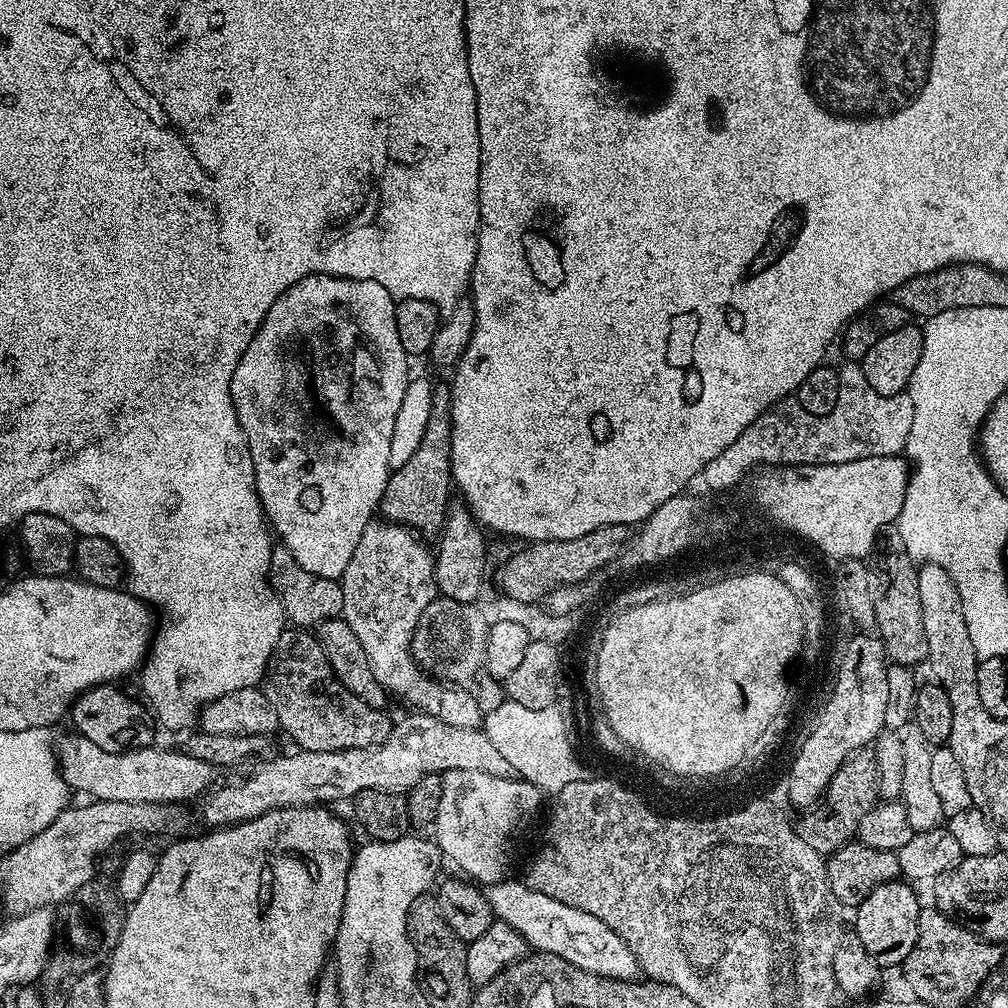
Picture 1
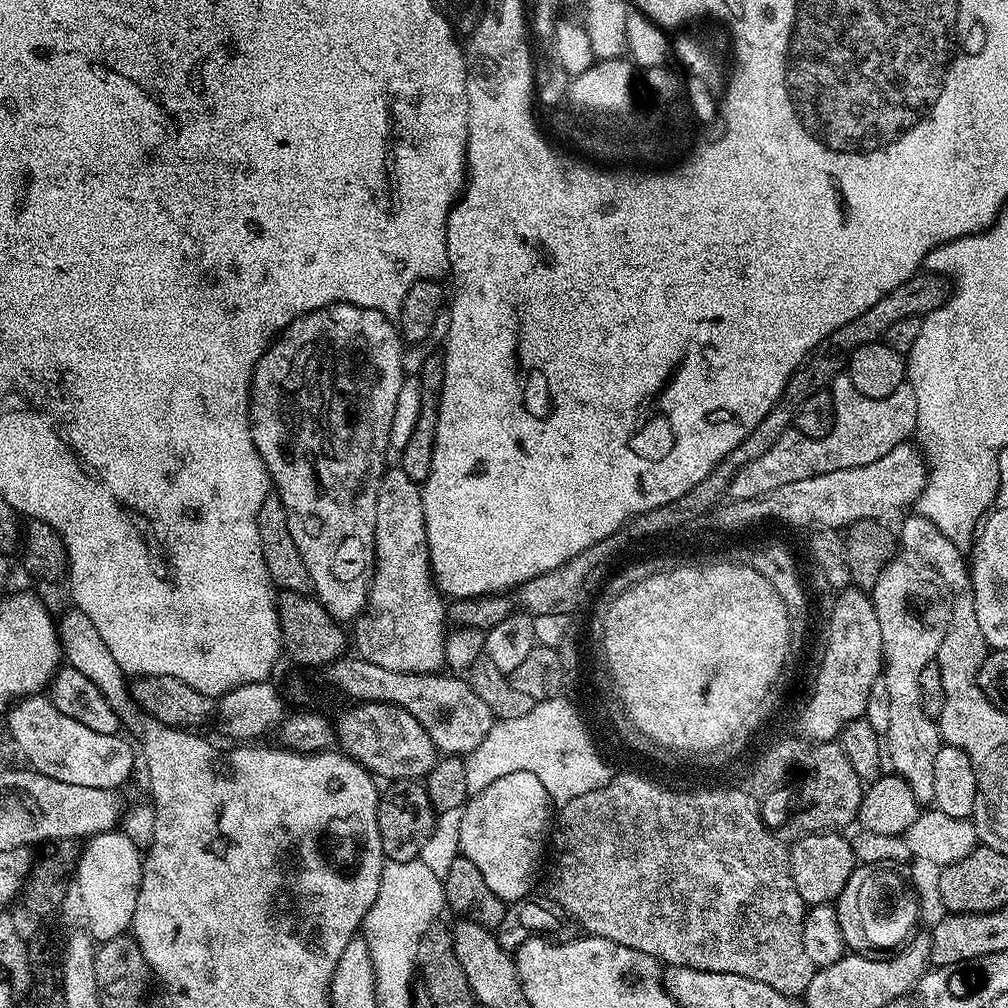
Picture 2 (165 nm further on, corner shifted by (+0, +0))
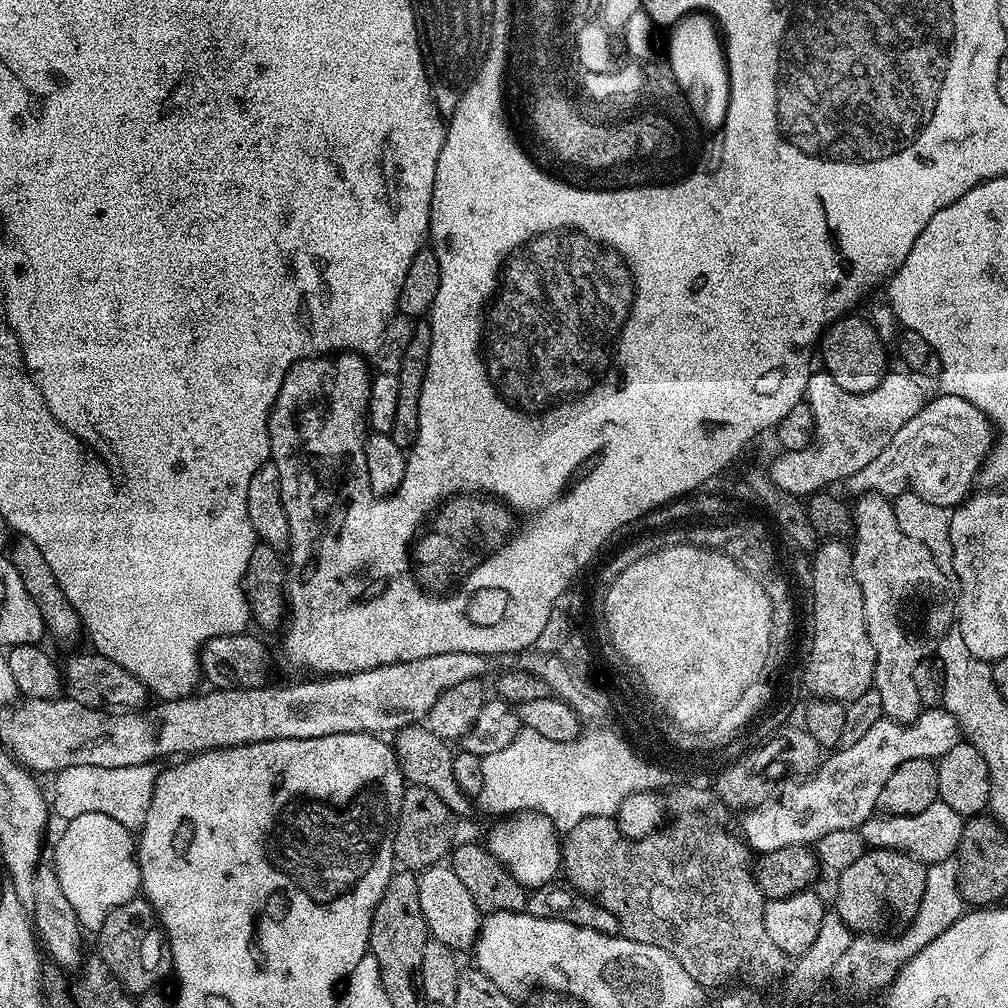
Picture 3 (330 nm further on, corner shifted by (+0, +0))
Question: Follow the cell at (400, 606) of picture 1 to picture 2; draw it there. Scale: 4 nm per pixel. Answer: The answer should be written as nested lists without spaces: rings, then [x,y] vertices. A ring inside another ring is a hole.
[[[398,466],[389,467],[378,486],[374,550],[376,562],[372,570],[372,584],[368,587],[368,607],[354,621],[355,651],[364,660],[375,662],[377,666],[382,666],[385,670],[439,673],[445,667],[446,600],[436,586],[432,566],[428,563],[428,539],[424,526],[424,493],[421,485],[408,477]]]

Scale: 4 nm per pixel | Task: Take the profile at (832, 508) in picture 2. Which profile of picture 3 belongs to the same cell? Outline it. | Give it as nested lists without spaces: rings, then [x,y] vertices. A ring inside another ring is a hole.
[[[936,394],[922,410],[918,410],[918,414],[914,414],[914,418],[910,418],[910,422],[906,422],[906,426],[902,426],[902,430],[898,430],[898,434],[894,434],[894,438],[890,438],[874,462],[862,466],[858,474],[848,477],[846,487],[855,494],[876,492],[889,498],[900,496],[903,492],[913,492],[926,498],[926,502],[934,502],[934,506],[952,510],[968,499],[977,483],[984,459],[993,447],[994,425],[986,414],[982,414],[982,410],[978,410],[978,406],[966,402],[966,398]]]

